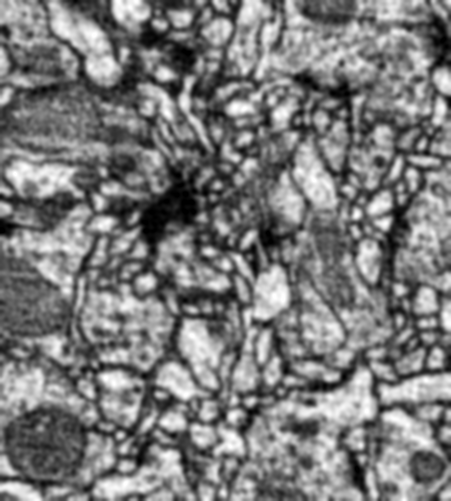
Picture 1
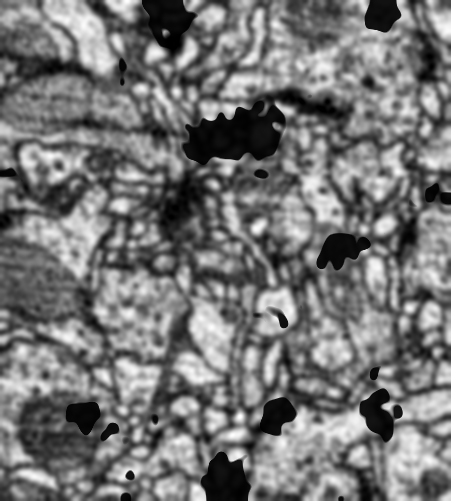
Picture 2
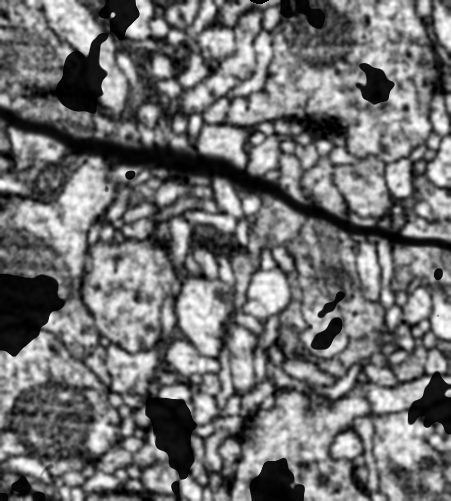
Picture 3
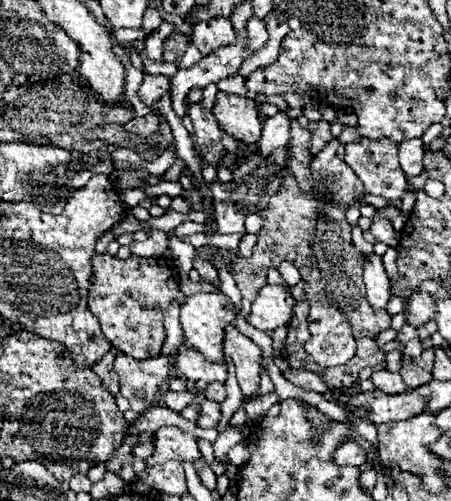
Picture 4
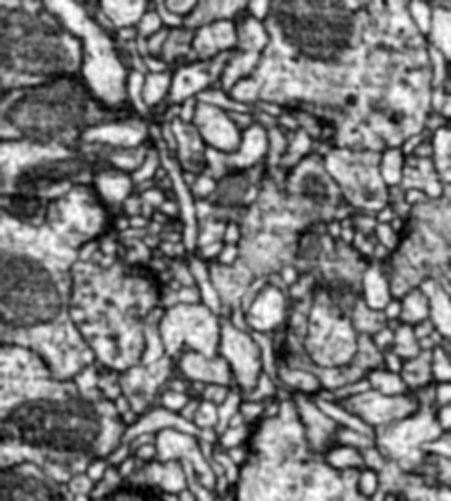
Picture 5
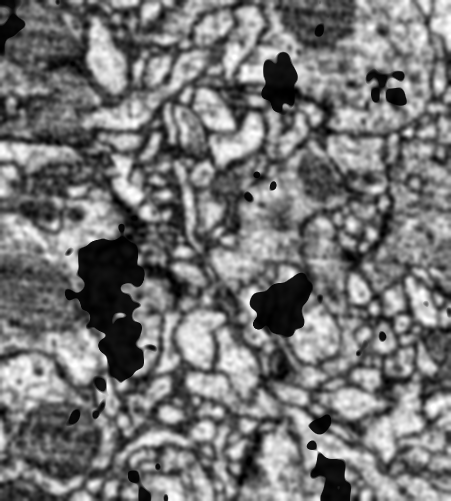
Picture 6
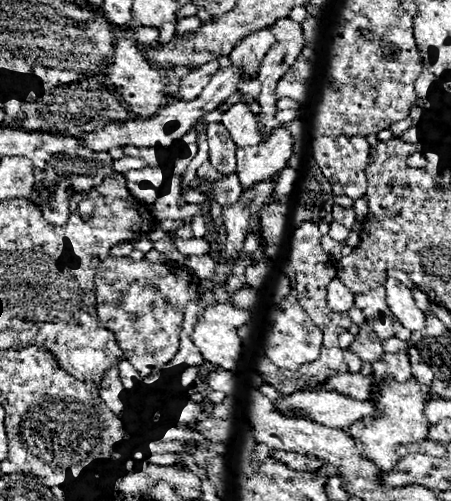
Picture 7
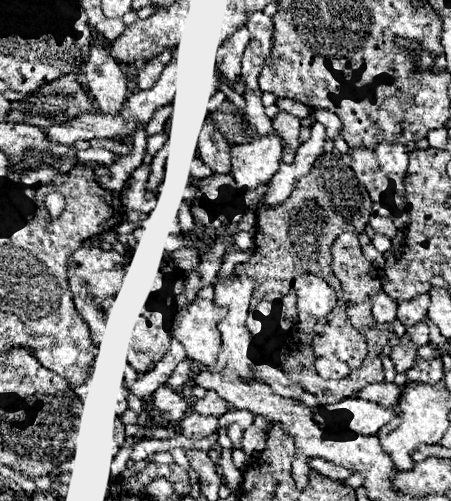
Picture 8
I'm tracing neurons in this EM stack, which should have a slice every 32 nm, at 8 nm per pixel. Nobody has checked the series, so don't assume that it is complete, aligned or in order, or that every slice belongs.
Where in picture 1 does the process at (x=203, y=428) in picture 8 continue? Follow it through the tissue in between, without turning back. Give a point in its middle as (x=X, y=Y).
(x=203, y=436)

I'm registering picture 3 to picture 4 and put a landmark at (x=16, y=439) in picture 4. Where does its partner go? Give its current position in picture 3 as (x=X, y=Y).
(x=8, y=434)

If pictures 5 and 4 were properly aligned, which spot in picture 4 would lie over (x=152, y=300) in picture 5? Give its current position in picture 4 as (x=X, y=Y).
(x=171, y=290)

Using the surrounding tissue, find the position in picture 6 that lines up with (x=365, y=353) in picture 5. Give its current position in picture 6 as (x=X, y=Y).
(x=348, y=348)

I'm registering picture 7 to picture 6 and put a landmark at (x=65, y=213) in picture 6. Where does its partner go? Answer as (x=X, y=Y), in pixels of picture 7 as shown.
(x=75, y=207)

